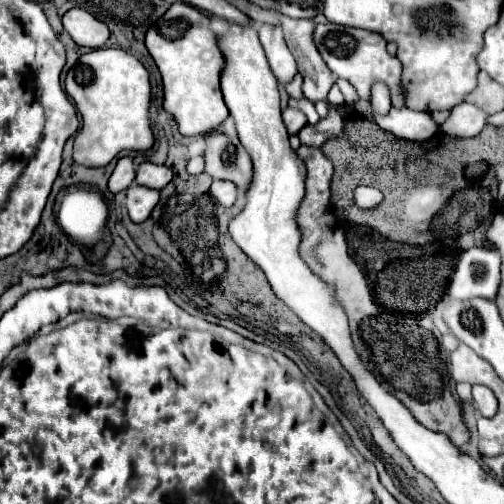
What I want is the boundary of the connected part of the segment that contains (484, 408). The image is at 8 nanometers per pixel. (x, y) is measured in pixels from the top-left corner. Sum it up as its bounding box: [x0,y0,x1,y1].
[472,385,496,417]

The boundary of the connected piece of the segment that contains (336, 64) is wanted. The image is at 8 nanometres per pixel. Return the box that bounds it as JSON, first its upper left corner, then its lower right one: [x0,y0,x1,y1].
[314,23,404,107]

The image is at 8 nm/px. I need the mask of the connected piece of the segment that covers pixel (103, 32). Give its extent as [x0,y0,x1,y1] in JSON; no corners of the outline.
[62,9,110,47]

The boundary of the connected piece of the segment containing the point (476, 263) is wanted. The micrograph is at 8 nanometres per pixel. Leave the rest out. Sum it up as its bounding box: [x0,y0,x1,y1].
[444,247,500,301]

